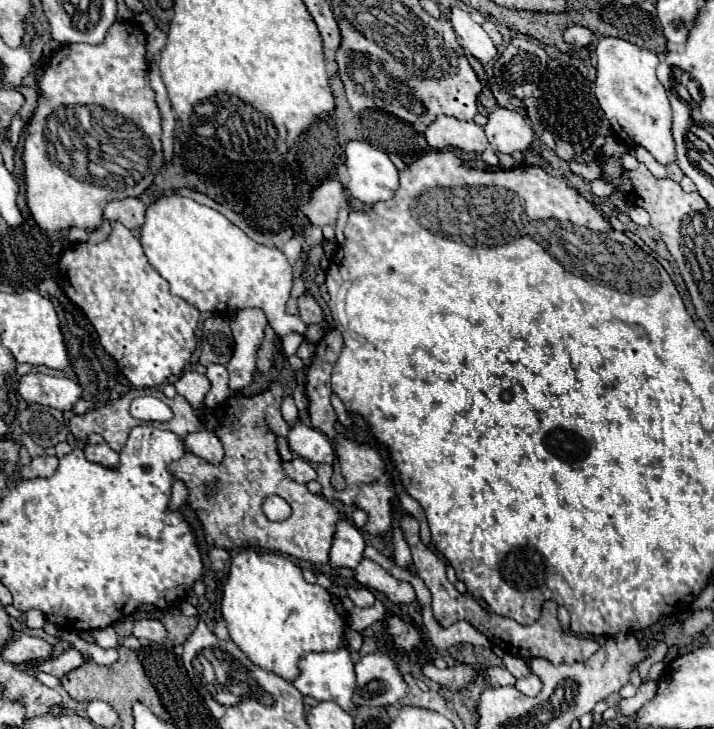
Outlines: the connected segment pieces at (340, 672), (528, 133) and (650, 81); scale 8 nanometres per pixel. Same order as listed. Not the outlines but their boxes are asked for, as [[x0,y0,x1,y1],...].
[[294,647,354,711],[484,107,534,153],[594,37,676,165]]

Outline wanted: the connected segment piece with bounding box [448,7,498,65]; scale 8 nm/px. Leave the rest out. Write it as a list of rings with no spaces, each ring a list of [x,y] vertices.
[[[450,9],[450,21],[452,27],[456,31],[458,43],[464,47],[464,51],[468,51],[470,55],[474,55],[482,65],[488,65],[490,61],[494,61],[498,57],[496,45],[492,43],[492,39],[486,35],[486,31],[472,21],[470,13],[466,9]]]

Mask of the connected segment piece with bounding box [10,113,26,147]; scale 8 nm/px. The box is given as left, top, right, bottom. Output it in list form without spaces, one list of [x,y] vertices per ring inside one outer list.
[[[16,113],[14,117],[12,117],[12,137],[10,137],[10,141],[12,141],[12,147],[16,147],[18,145],[18,137],[20,137],[20,133],[22,133],[22,127],[26,125],[26,119],[22,119],[20,117],[20,113]]]

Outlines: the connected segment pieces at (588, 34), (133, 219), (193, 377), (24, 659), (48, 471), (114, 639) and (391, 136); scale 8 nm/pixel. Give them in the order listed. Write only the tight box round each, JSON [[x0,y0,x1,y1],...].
[[562,25,598,49],[104,197,146,229],[174,371,210,407],[4,633,52,663],[18,455,58,479],[94,625,120,649],[330,75,428,159]]

